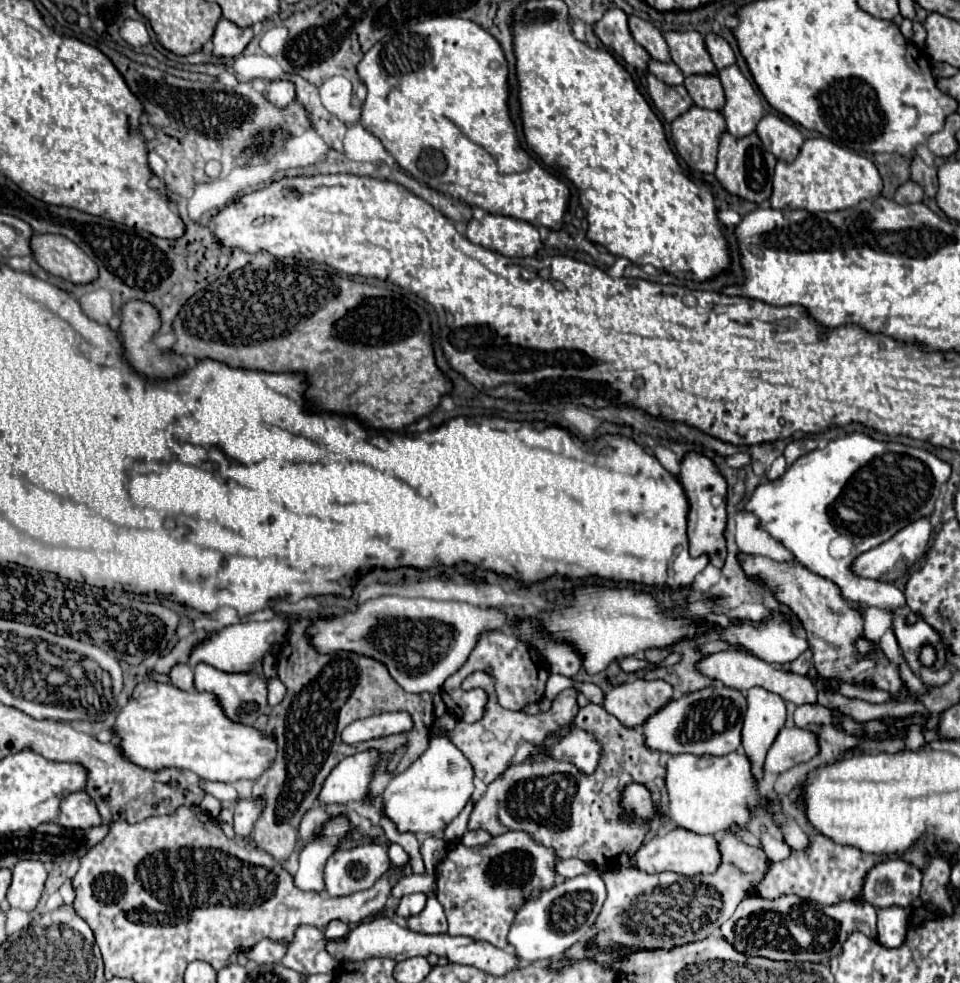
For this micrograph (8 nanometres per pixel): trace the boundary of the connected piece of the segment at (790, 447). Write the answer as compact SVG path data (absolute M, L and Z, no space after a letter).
M791 442L791 444L787 444L787 448L785 448L787 464L793 464L793 462L803 454L803 452L805 452L805 448L803 448L801 442Z

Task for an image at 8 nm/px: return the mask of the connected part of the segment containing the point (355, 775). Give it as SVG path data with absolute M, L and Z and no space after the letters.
M361 752L345 758L333 768L319 794L321 804L345 804L345 802L367 802L369 782L373 778L373 766L377 762L375 752Z

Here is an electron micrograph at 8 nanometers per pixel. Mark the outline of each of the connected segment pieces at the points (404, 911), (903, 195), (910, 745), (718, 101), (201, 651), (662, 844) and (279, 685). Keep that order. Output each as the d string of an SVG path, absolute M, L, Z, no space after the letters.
M409 894L409 896L403 896L401 902L399 902L399 908L397 908L397 916L411 918L413 914L421 914L421 910L425 908L425 902L427 902L427 896L425 894Z
M907 180L905 184L901 184L901 186L897 188L897 192L895 192L895 202L897 202L897 204L921 202L921 200L923 200L923 196L925 196L923 188L921 188L917 182Z
M912 724L908 731L910 732L907 733L907 737L902 739L905 742L906 749L917 751L920 749L920 747L925 747L927 745L921 725Z
M691 74L685 78L685 88L693 102L701 108L721 110L725 104L725 94L721 82L715 74Z
M273 618L267 622L245 622L245 624L235 624L229 628L223 628L221 632L213 634L211 638L207 638L203 644L199 644L189 660L189 666L197 666L199 662L205 662L217 670L225 670L229 674L243 674L249 670L255 670L257 664L263 660L263 656L271 650L271 646L275 644L275 640L279 640L281 636L287 636L289 624L285 622L285 618Z
M671 828L663 832L663 836L653 836L647 840L633 856L631 856L631 866L639 868L649 874L659 874L659 872L675 872L675 874L685 874L685 876L695 876L695 874L709 874L715 872L719 866L719 850L717 850L717 840L709 834L693 834L691 830L681 830L681 828Z
M271 678L267 682L267 690L269 690L269 706L275 706L285 696L285 686L279 678Z

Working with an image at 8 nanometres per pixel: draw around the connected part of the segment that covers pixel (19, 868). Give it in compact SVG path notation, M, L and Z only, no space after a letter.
M37 860L17 862L17 866L13 868L13 880L7 892L7 900L11 908L31 912L39 902L45 880L47 880L47 870L43 862L37 862Z

